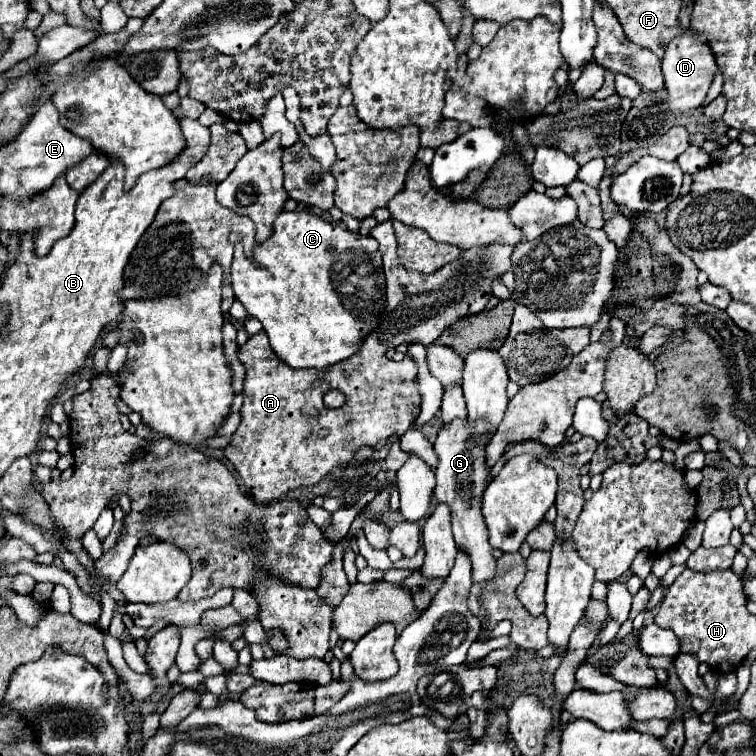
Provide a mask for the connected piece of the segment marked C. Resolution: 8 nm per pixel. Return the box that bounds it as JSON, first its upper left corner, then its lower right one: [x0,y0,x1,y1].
[231,212,387,372]

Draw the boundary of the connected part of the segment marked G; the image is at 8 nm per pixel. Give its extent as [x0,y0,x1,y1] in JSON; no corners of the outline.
[435,418,495,584]

